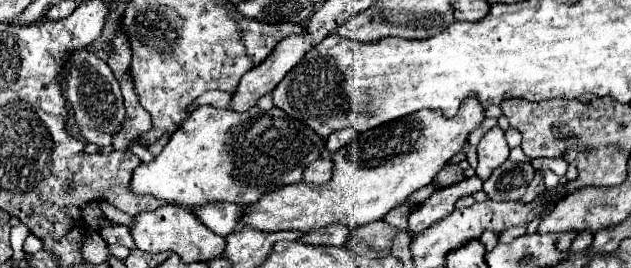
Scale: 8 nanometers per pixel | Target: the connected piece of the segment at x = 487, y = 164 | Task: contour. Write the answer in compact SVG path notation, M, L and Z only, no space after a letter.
M492 127L478 143L476 175L480 179L488 179L490 173L508 159L508 153L510 149L504 139L504 131L500 127Z

